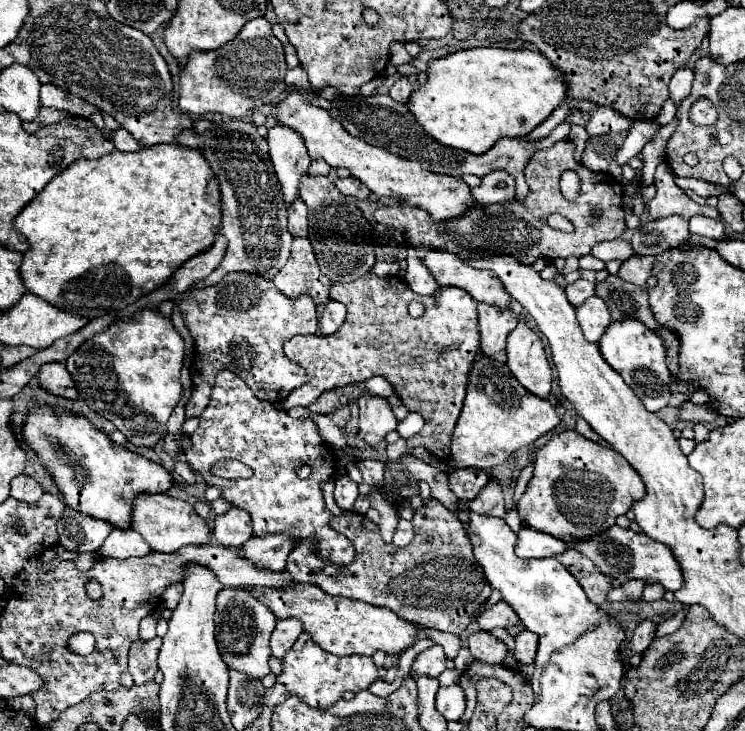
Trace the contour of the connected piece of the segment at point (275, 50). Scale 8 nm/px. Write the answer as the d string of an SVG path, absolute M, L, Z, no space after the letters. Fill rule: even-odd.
M265 17L249 21L241 33L217 51L191 53L181 71L179 107L187 113L225 113L229 117L245 117L251 109L277 103L285 85L287 63L281 41L271 33L271 23Z

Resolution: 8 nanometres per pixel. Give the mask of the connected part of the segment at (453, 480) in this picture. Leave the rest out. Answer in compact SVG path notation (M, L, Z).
M455 469L449 473L449 487L459 501L473 501L479 495L479 489L483 489L487 483L489 477L483 471Z

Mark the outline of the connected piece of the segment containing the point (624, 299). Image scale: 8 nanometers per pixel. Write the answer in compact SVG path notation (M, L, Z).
M609 275L605 281L595 283L595 295L607 303L613 321L631 317L643 321L651 331L657 331L659 325L655 323L653 313L649 309L649 293L645 287L637 287L619 279L617 275Z

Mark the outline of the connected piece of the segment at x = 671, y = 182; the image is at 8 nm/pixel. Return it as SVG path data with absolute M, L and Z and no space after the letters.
M663 161L657 165L657 171L655 171L655 187L657 187L657 195L649 201L649 207L647 207L653 219L661 219L667 215L681 215L687 219L693 215L707 215L707 217L719 215L715 207L709 207L709 205L701 207L695 201L691 201L687 193L677 187L675 173Z

